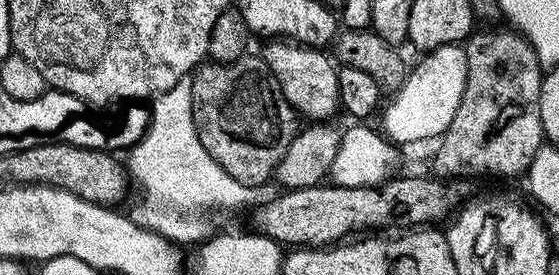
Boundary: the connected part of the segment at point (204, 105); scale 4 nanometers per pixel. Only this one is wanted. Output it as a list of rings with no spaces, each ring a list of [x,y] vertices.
[[[248,52],[244,57],[230,63],[205,61],[196,67],[191,75],[192,80],[192,115],[194,128],[198,132],[198,140],[202,140],[202,148],[210,152],[210,156],[238,184],[263,187],[267,178],[275,175],[282,156],[286,156],[286,148],[290,148],[292,138],[298,133],[298,115],[292,105],[282,96],[282,88],[278,80],[264,63],[263,57]]]

